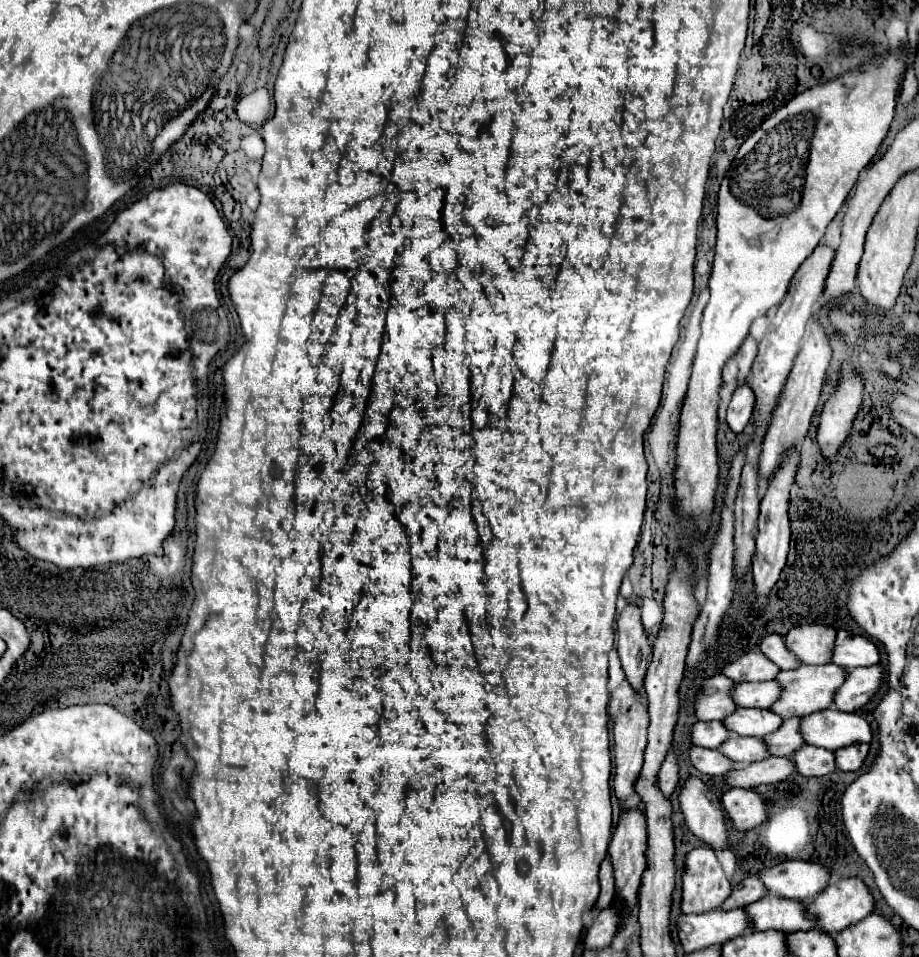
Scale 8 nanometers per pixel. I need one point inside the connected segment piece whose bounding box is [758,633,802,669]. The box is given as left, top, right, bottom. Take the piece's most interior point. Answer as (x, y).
(772, 646)

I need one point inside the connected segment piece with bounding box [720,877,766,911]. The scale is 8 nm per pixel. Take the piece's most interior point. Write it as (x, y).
(747, 891)

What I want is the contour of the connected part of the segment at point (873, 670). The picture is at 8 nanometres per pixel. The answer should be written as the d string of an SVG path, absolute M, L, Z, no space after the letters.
M880 665L850 669L846 673L844 683L834 693L836 709L846 711L846 713L858 711L880 689L880 683L882 683L882 667Z

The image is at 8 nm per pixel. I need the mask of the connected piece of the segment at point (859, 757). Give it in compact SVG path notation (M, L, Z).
M856 743L850 747L842 747L834 751L836 757L836 769L840 771L856 771L868 755L868 745L866 743Z

